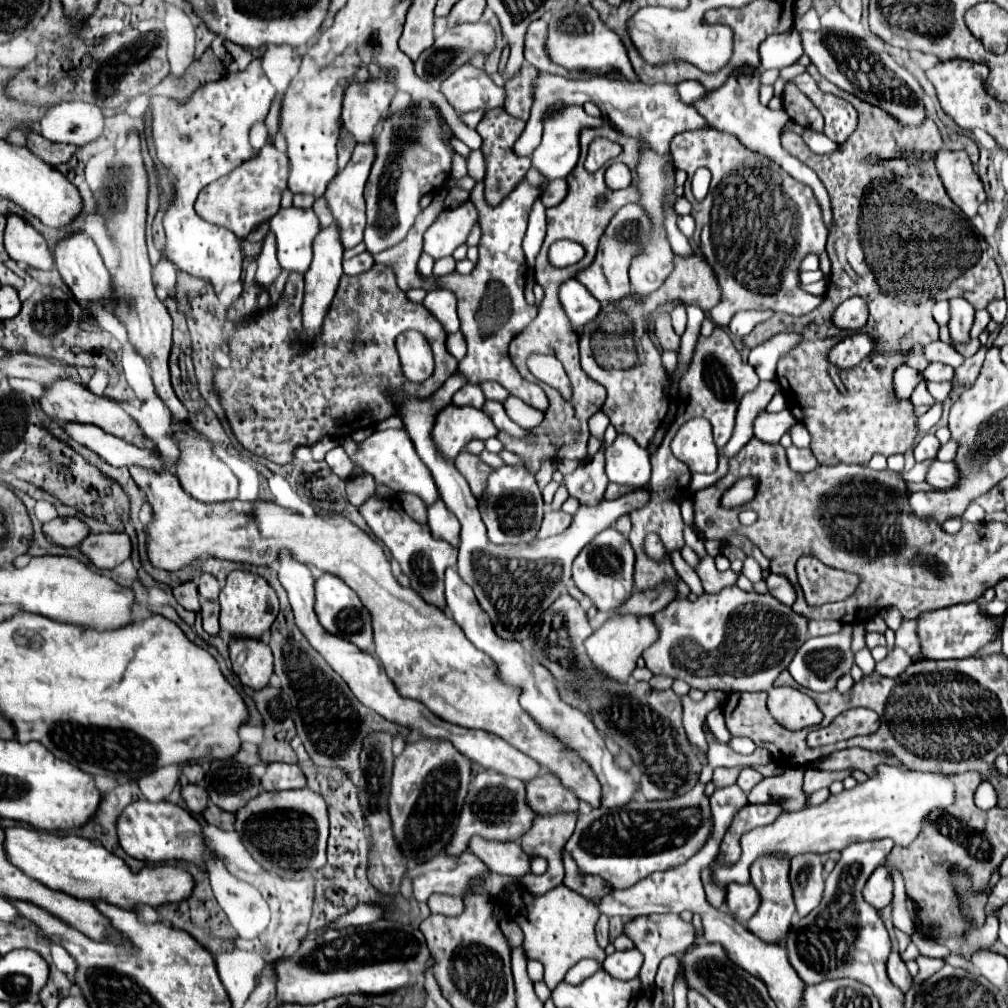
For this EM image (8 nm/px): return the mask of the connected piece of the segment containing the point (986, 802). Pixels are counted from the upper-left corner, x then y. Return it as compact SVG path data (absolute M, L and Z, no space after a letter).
M984 781L984 783L976 789L974 801L976 801L976 805L978 805L980 809L990 809L990 807L994 807L996 801L998 801L998 795L996 795L996 793L998 793L998 791L994 789L994 785L990 785L988 781Z

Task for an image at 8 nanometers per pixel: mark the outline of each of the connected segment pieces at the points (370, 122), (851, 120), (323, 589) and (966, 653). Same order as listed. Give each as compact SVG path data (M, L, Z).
M390 81L356 83L346 89L342 121L344 129L358 145L370 143L374 139L374 127L378 125L380 115L388 111L392 97L394 85Z
M806 93L810 101L824 115L824 135L837 144L842 144L848 135L856 129L856 110L841 97L828 97L828 93Z
M322 575L316 581L316 615L322 623L322 627L346 641L352 641L358 645L362 651L368 651L374 645L374 635L372 635L372 615L364 607L362 599L348 587L344 581L336 579L334 575Z
M960 603L960 605L952 605L948 609L938 609L938 611L924 613L924 615L918 617L918 637L920 637L920 645L922 645L922 655L926 659L964 659L964 657L972 657L980 647L984 647L988 641L992 641L998 631L1000 629L996 627L996 619L984 615L976 603Z

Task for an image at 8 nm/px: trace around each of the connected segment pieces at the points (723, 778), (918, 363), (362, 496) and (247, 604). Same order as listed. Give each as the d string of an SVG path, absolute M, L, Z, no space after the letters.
M719 767L714 770L713 781L717 781L717 788L730 786L736 783L738 775L743 767L725 768Z
M912 345L912 349L904 355L904 365L914 367L918 371L924 371L930 365L930 361L924 357L924 347L922 345Z
M370 473L366 475L360 475L360 477L354 477L346 483L346 493L348 493L348 501L354 505L354 507L360 507L372 493L376 491L376 483L374 483L374 477Z
M232 571L220 593L220 627L228 633L228 639L262 639L270 631L278 615L278 597L274 589L258 575L250 571Z

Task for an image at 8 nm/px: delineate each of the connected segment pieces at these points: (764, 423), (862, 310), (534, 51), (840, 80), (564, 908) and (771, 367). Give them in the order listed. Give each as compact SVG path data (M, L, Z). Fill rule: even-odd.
M784 409L780 413L760 413L754 421L754 437L764 441L764 443L770 443L770 445L776 445L780 441L780 437L796 423L796 419L792 417L790 409Z
M850 297L848 301L844 301L836 313L834 313L834 323L838 327L864 327L868 317L868 309L864 299L860 297Z
M544 19L534 21L530 25L530 29L528 29L528 33L526 33L526 51L524 51L524 57L538 71L544 71L544 73L550 73L550 75L560 75L560 77L566 77L566 79L592 79L592 77L602 77L602 75L594 75L592 71L586 71L586 69L578 69L578 71L570 73L562 65L556 65L548 57L546 37L548 37L548 23Z
M818 29L818 31L800 31L804 53L810 57L810 61L818 67L820 75L826 77L836 87L872 103L880 105L884 111L892 113L898 121L904 121L906 125L918 125L926 113L922 103L922 89L918 81L900 67L890 53L886 51L874 51L870 49L864 39L858 39L850 35L848 31L834 31L834 29Z
M486 871L482 879L484 881L472 885L466 891L466 895L486 895L492 899L504 897L508 901L512 917L524 933L522 949L528 959L540 961L544 965L544 981L550 991L556 989L556 985L564 979L568 969L574 967L578 961L594 959L602 963L606 959L604 949L598 947L594 937L594 925L600 917L600 911L586 897L572 893L568 887L556 887L546 895L532 895L520 887L518 879L494 871Z
M798 331L778 333L772 339L768 339L766 343L754 347L748 355L748 363L754 365L754 369L762 381L774 381L776 379L776 363L786 353L790 353L800 343L800 339L802 339L802 335Z

